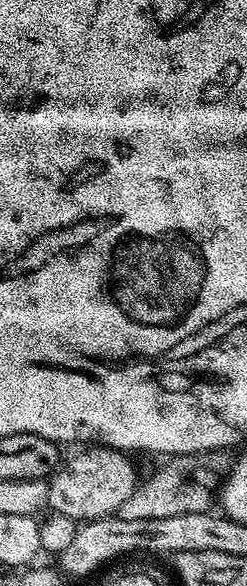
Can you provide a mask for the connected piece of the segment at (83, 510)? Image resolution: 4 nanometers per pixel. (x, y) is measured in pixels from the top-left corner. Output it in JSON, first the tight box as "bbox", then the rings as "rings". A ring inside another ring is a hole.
{"bbox":[46,446,140,522],"rings":[[[86,446],[75,456],[65,457],[64,463],[53,476],[49,477],[46,502],[50,512],[59,512],[75,522],[99,520],[102,516],[117,513],[127,500],[128,494],[138,487],[140,475],[134,469],[129,455],[121,448]]]}

